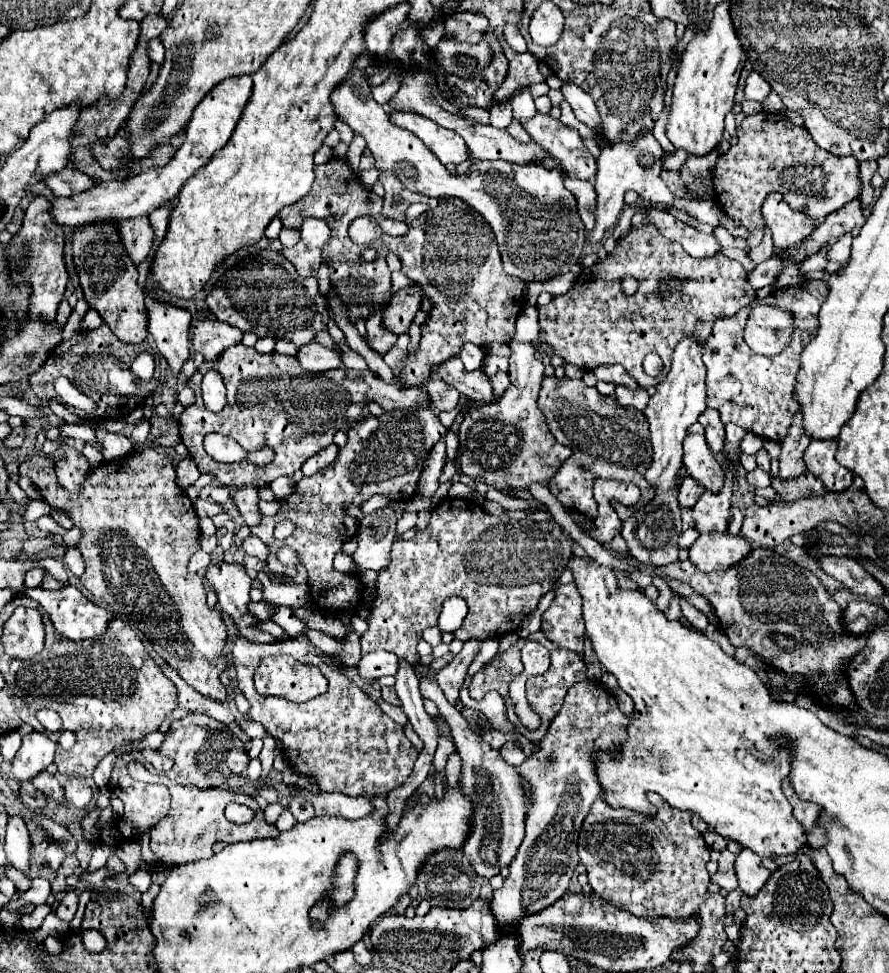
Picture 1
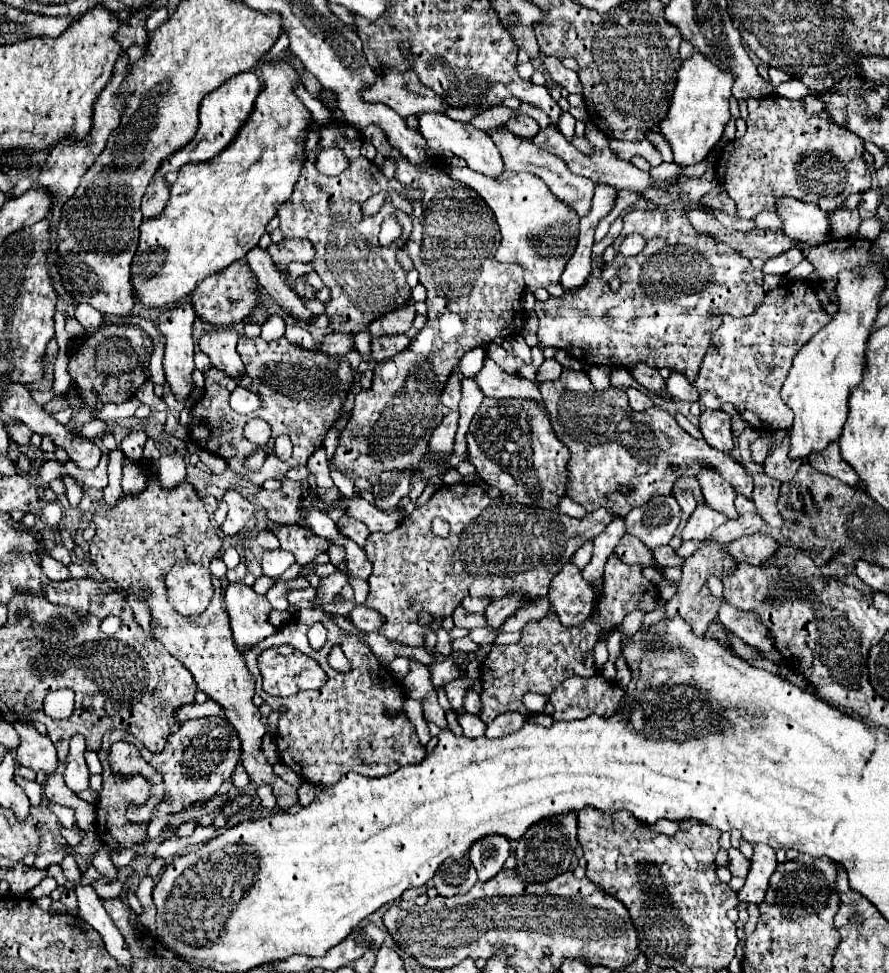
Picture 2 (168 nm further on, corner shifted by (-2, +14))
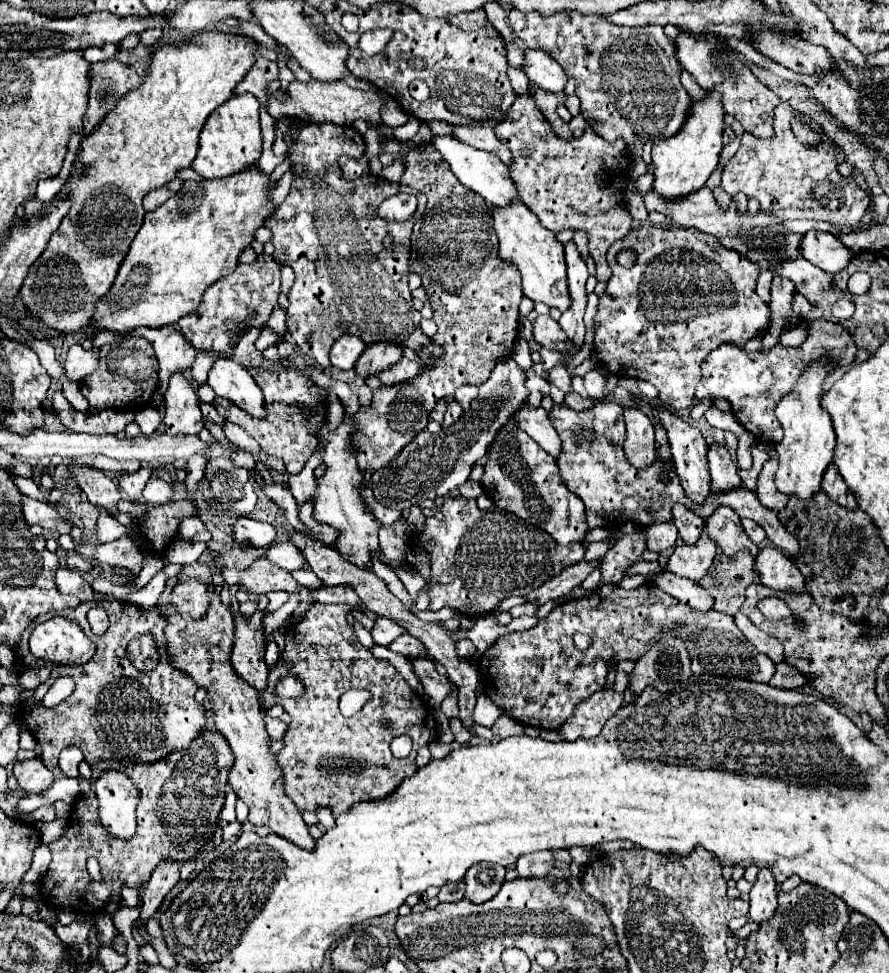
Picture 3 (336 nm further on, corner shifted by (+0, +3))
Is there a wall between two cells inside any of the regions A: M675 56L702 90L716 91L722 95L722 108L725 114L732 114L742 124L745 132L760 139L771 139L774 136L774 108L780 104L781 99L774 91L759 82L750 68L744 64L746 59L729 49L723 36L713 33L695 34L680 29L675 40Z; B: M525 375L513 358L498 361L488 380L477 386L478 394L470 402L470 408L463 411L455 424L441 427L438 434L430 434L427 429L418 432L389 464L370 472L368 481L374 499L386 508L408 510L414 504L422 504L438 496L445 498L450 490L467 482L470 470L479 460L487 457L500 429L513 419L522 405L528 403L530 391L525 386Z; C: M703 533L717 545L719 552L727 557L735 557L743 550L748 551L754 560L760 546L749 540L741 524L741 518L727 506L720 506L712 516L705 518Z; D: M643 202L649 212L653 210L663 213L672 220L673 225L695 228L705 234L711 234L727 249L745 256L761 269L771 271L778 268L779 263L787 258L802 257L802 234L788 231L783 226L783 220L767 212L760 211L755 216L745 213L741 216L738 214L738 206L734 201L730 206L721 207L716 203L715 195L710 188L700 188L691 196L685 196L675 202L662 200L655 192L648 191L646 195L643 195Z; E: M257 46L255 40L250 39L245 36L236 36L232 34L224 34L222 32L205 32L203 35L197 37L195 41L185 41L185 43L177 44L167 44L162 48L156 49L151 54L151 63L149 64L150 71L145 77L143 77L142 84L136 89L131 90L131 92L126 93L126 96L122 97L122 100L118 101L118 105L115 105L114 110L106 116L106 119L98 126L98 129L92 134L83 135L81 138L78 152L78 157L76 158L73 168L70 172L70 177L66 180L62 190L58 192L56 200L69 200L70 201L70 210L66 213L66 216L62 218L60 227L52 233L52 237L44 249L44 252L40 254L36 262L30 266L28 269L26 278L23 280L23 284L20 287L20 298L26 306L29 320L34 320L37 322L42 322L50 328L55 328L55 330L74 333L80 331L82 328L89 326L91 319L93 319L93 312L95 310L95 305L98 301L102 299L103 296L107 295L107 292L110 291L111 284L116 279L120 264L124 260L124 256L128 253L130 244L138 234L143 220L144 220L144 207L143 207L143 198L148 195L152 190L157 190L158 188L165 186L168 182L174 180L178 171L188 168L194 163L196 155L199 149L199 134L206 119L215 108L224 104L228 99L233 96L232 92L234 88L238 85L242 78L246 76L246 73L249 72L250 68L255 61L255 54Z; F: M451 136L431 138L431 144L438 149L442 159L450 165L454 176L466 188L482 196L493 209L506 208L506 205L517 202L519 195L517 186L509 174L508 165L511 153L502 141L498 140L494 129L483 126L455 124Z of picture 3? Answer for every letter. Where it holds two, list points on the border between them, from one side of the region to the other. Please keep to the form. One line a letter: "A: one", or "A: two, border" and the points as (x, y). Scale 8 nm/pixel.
A: one
B: one
C: one
D: one
E: one
F: two, border (451, 136), (472, 147), (494, 153), (507, 165)

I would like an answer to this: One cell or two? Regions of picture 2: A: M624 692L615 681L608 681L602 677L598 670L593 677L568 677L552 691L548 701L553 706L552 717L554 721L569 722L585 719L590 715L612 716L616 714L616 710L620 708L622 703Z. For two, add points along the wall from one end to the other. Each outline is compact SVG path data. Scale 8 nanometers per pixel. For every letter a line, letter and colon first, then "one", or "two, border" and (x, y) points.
A: one

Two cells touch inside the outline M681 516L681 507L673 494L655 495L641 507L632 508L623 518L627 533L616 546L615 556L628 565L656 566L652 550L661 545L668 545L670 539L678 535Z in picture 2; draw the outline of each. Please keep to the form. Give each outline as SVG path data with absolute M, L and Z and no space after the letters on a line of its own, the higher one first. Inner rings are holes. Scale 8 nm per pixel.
M655 495L641 507L632 508L624 516L626 532L633 535L653 550L668 545L678 535L681 507L671 495Z
M625 533L615 549L615 556L628 565L656 566L655 558L651 553L652 550L648 549L647 545L629 533Z

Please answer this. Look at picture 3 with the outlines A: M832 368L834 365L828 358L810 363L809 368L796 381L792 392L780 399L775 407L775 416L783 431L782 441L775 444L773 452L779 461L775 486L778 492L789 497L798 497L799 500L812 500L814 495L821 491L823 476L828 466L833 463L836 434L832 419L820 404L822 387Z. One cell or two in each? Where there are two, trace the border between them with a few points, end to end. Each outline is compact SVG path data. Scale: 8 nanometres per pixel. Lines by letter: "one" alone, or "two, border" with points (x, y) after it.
A: one

